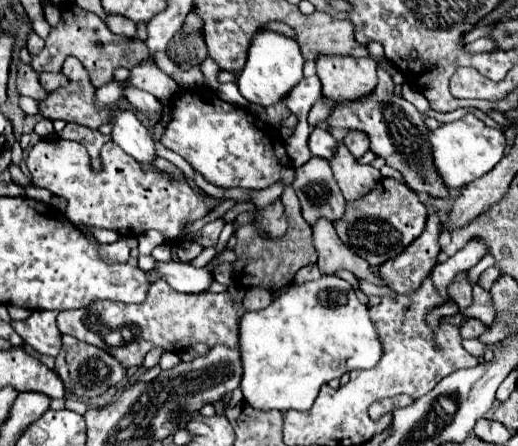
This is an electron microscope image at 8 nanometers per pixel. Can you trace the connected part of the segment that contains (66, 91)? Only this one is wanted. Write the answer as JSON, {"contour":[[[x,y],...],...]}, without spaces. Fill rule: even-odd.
{"contour":[[[70,56],[65,60],[61,72],[69,79],[69,85],[47,93],[47,99],[39,101],[39,115],[51,121],[71,121],[89,129],[99,129],[103,123],[107,123],[105,113],[93,107],[95,87],[89,83],[82,63]]]}

